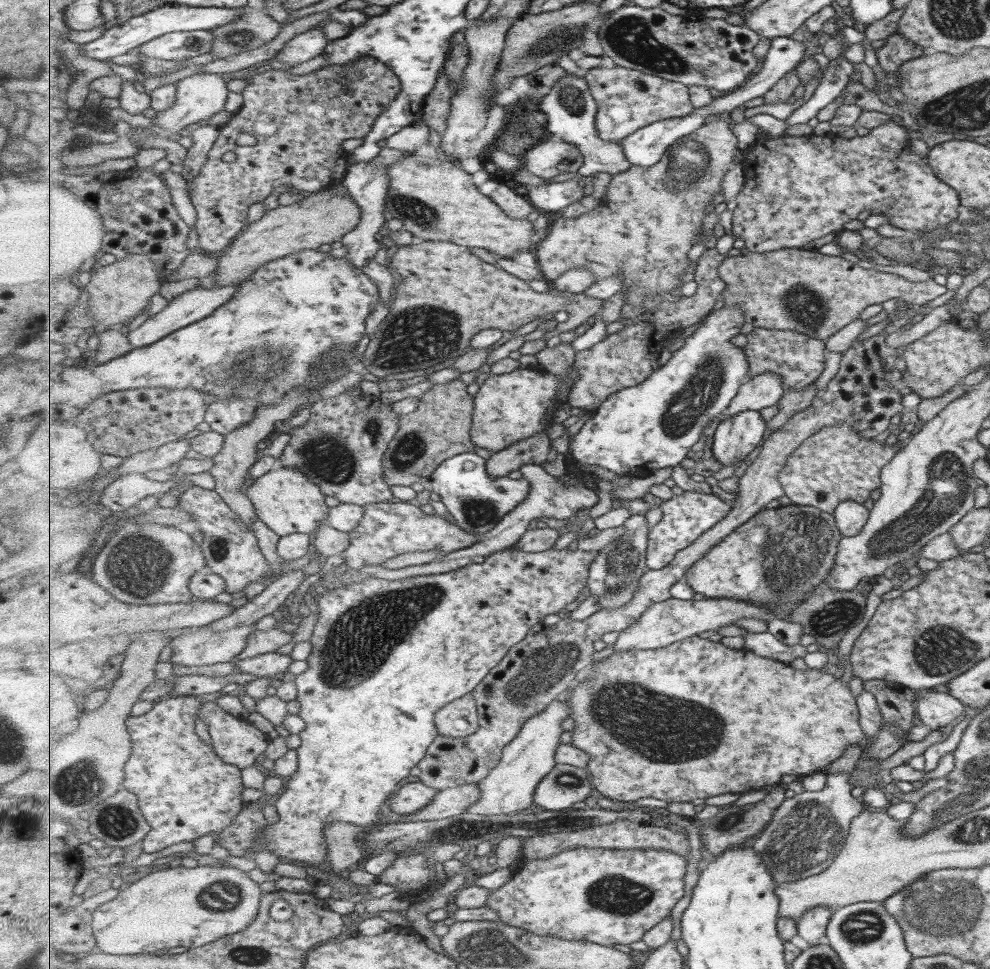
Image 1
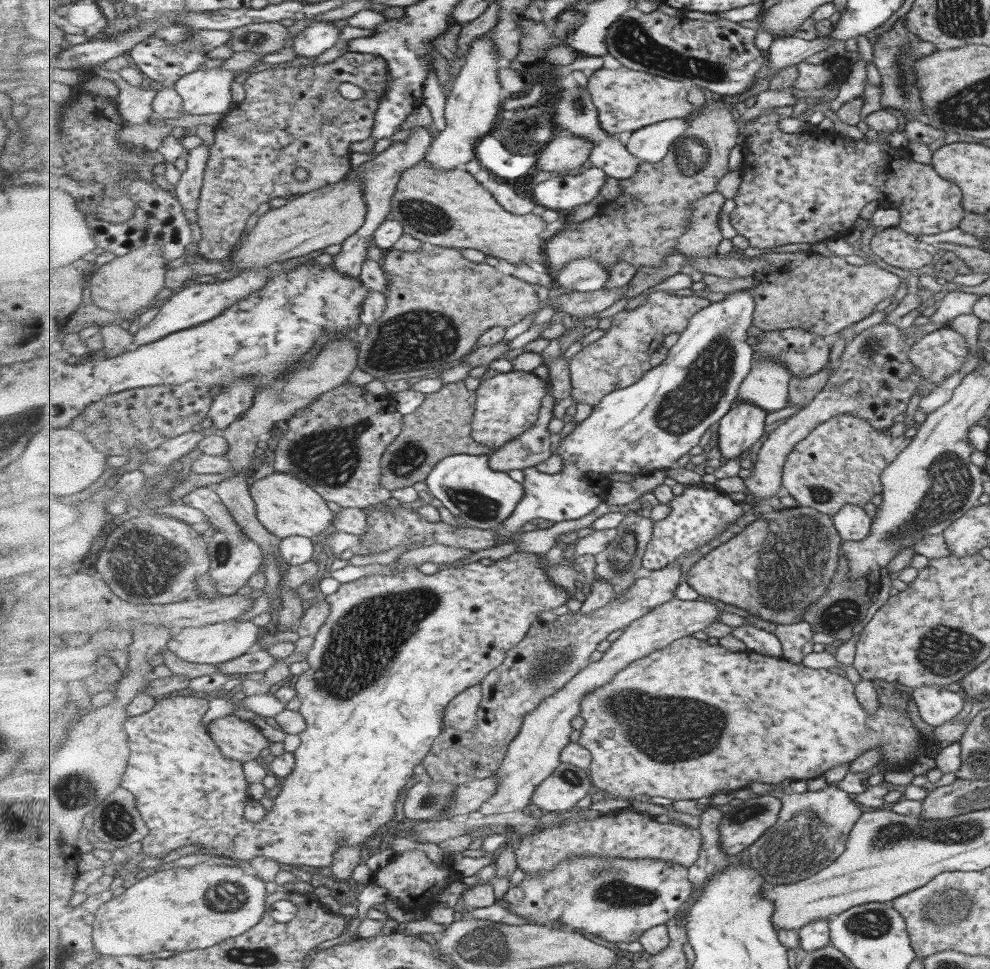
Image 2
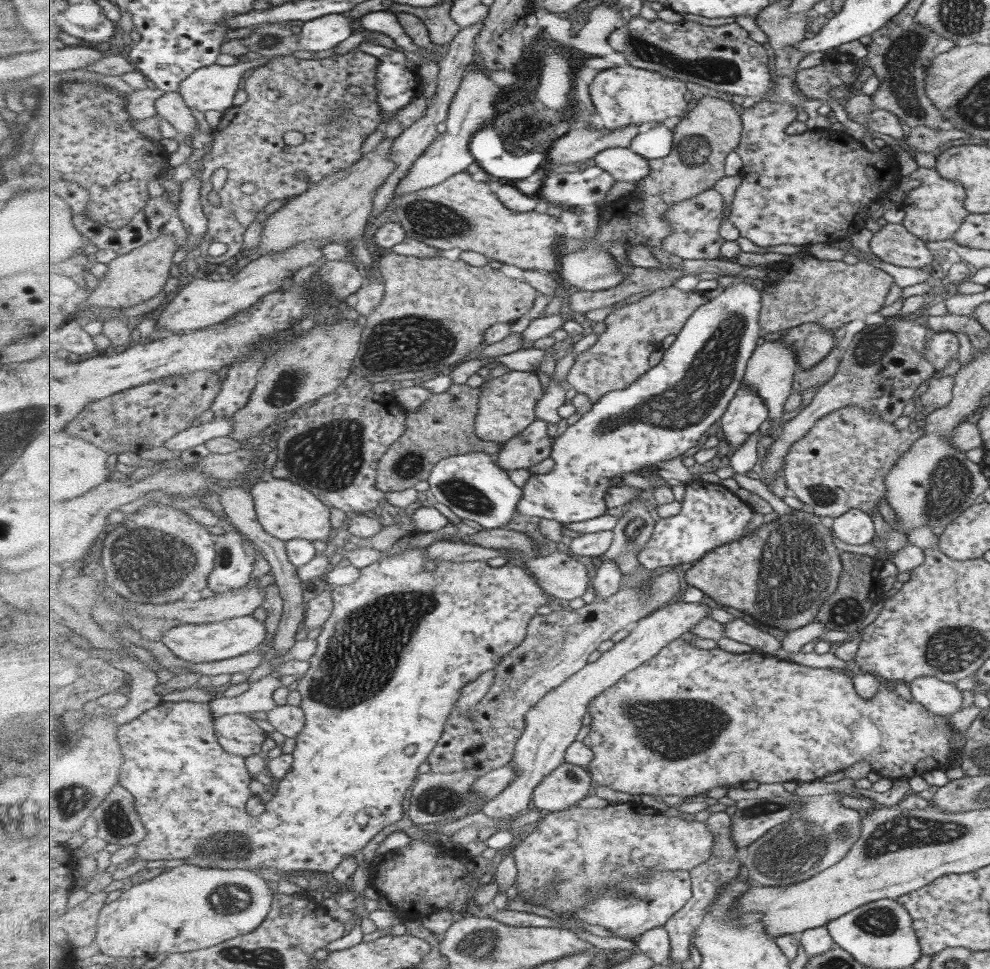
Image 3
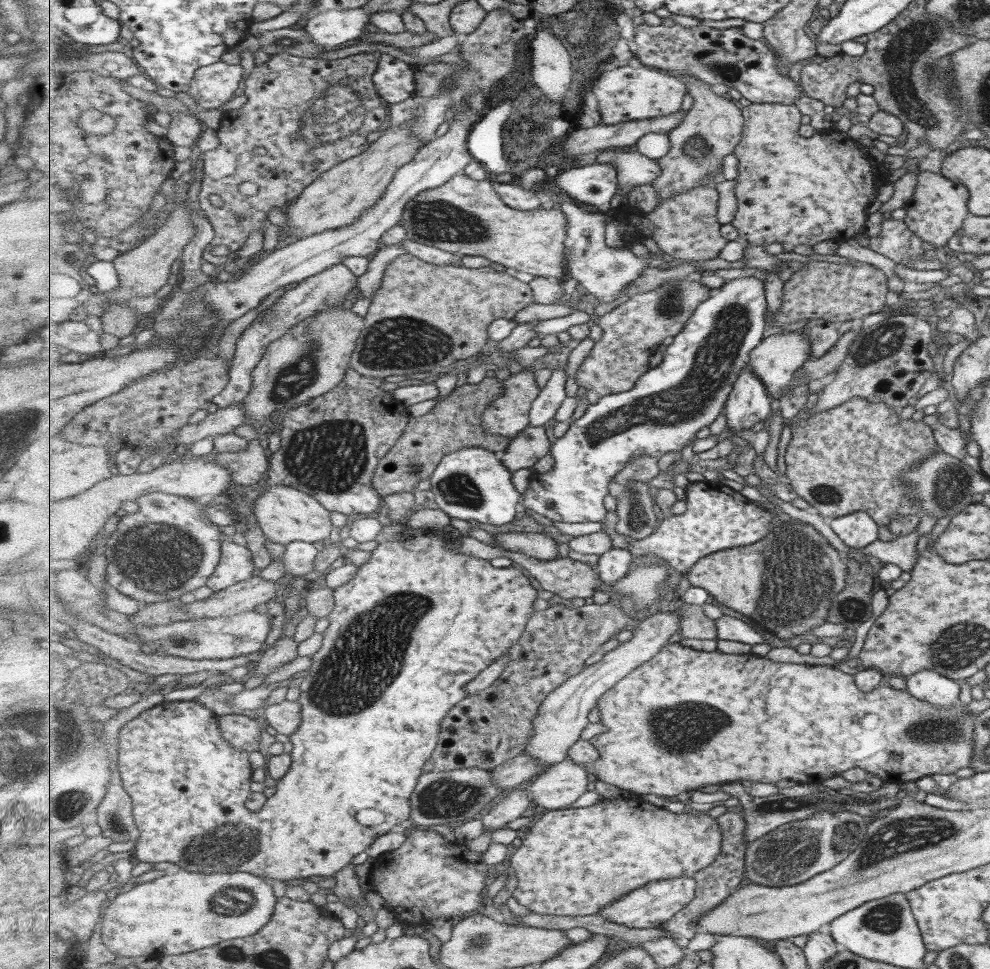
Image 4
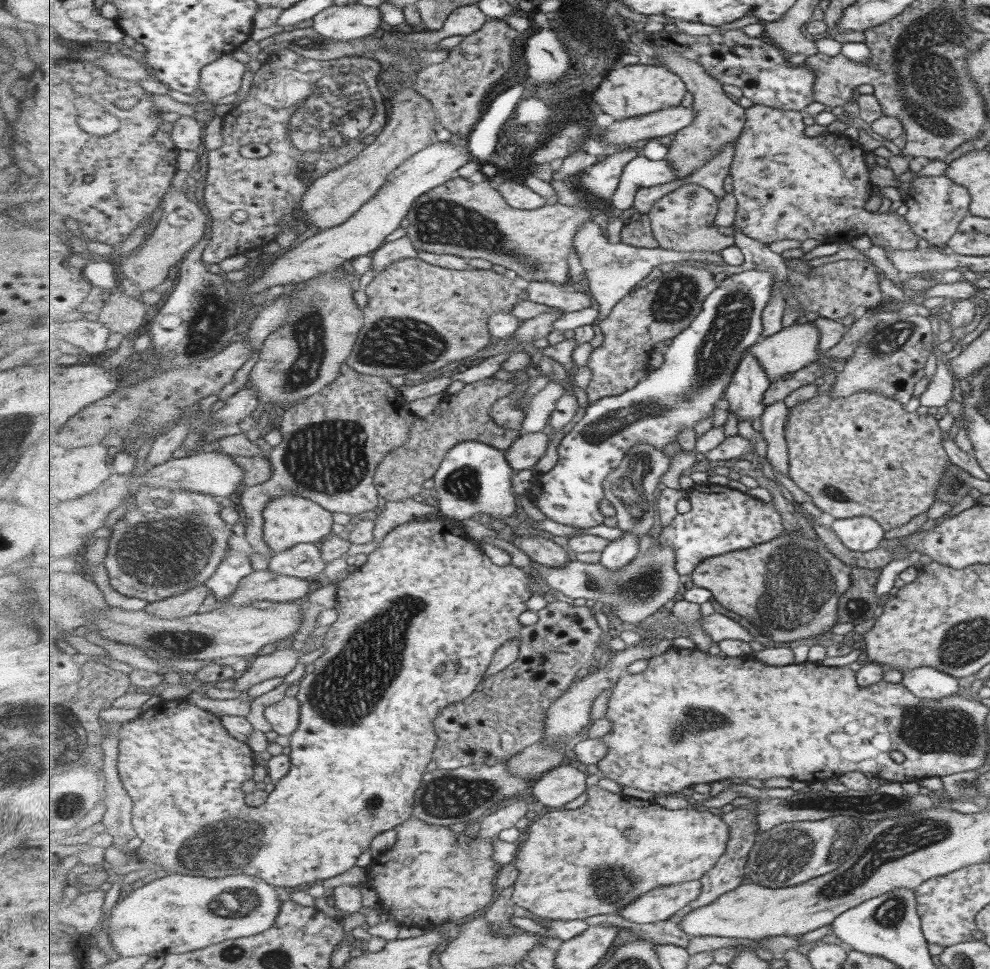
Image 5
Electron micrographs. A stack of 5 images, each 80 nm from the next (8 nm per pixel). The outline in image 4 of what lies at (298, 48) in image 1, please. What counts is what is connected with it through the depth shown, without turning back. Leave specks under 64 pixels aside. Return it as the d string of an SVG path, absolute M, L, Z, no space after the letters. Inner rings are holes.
M368 6L349 10L329 10L308 18L305 29L315 44L339 48L355 41L365 32L372 14Z

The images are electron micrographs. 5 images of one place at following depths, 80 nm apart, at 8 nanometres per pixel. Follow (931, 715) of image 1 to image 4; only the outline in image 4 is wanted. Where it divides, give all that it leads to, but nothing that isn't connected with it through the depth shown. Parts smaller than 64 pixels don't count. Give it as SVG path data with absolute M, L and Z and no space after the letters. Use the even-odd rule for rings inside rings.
M929 670L907 676L905 688L913 698L932 704L935 708L950 708L958 700L961 689L957 681Z

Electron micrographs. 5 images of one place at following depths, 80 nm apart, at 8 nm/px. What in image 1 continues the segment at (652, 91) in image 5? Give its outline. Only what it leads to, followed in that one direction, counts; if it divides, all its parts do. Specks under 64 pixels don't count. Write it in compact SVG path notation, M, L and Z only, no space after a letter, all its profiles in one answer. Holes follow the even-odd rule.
M593 68L584 73L586 82L599 107L597 131L603 140L623 141L631 134L651 124L693 114L696 108L689 100L689 88L631 68Z

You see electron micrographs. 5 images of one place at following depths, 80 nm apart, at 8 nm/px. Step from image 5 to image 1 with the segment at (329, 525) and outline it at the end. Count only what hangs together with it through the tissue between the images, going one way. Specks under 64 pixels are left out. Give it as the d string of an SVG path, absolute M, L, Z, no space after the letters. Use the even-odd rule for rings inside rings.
M275 465L256 479L246 494L256 506L259 520L279 537L301 533L313 536L322 520L329 519L330 507L323 491L297 467Z

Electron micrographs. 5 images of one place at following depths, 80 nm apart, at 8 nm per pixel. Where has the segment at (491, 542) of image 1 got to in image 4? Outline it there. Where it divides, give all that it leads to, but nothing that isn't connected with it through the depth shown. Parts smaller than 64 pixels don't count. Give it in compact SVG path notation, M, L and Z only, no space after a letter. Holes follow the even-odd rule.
M759 278L727 280L719 289L713 290L709 300L697 307L685 329L667 346L659 366L649 369L631 390L611 393L597 404L589 404L584 414L552 444L550 454L554 457L554 466L529 482L522 504L554 522L604 521L608 511L604 502L610 493L612 480L626 468L626 464L644 454L661 458L669 452L681 452L697 442L699 430L713 424L725 411L734 384L748 366L752 351L766 338L763 332L768 329L768 323L764 321L768 309L766 281Z

